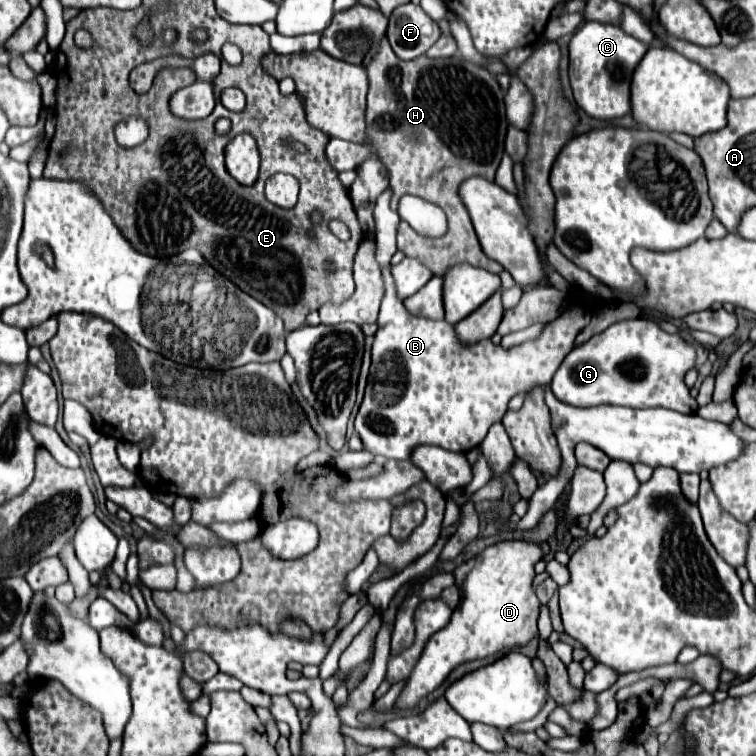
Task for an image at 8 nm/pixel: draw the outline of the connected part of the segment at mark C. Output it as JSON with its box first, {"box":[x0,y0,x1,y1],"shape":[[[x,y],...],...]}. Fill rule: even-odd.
{"box":[570,21,648,119],"shape":[[[600,21],[582,23],[570,39],[570,85],[578,107],[594,119],[618,119],[630,113],[632,73],[648,45],[626,35],[620,27]]]}

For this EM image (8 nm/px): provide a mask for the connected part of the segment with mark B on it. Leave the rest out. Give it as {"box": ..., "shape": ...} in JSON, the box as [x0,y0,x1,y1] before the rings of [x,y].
{"box":[330,265,592,595],"shape":[[[380,265],[380,269],[384,281],[384,297],[380,305],[378,331],[372,345],[368,393],[364,393],[364,401],[356,415],[356,433],[360,435],[366,451],[340,453],[332,465],[340,471],[344,465],[364,467],[374,459],[374,455],[384,455],[390,461],[384,463],[382,471],[376,477],[360,481],[346,479],[342,485],[336,485],[330,495],[338,503],[354,503],[360,499],[378,501],[390,499],[394,495],[390,499],[392,507],[402,507],[408,501],[422,499],[426,505],[426,519],[404,541],[398,541],[392,535],[378,537],[372,543],[372,549],[366,553],[364,561],[346,577],[346,589],[350,595],[358,593],[370,581],[378,569],[378,559],[384,567],[398,573],[422,557],[426,551],[430,551],[440,537],[446,499],[440,489],[424,479],[424,473],[414,463],[408,463],[412,451],[418,445],[438,445],[442,449],[462,453],[478,447],[484,441],[490,425],[504,417],[508,401],[516,393],[552,381],[562,359],[572,351],[576,335],[592,319],[586,307],[572,303],[558,319],[544,325],[540,337],[524,341],[516,347],[502,349],[490,339],[482,339],[478,343],[462,343],[454,331],[454,325],[448,321],[430,321],[428,317],[408,313],[404,301],[394,289],[394,277],[390,273],[392,267]]]}

